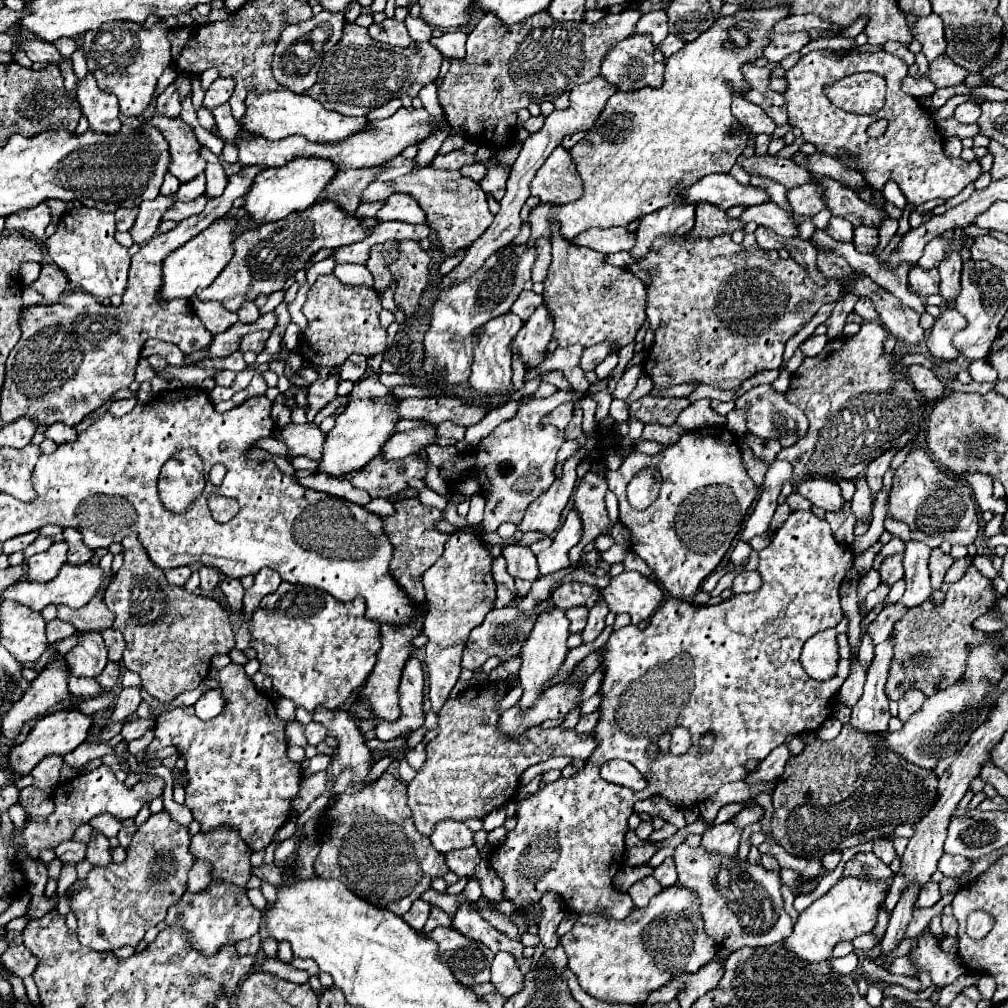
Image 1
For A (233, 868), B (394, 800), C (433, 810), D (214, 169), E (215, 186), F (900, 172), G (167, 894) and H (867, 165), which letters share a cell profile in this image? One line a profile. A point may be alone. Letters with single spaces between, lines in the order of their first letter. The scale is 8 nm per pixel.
A
B
C
D E
F H
G

